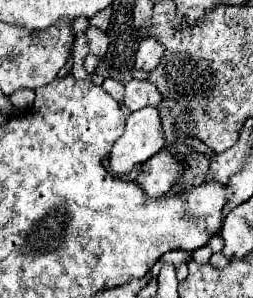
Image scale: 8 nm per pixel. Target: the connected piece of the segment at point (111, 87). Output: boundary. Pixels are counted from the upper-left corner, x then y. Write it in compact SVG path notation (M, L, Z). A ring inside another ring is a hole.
M105 78L103 88L105 88L105 92L111 94L117 102L123 100L123 84L121 84L121 82L117 82L117 80L113 80L113 78Z

